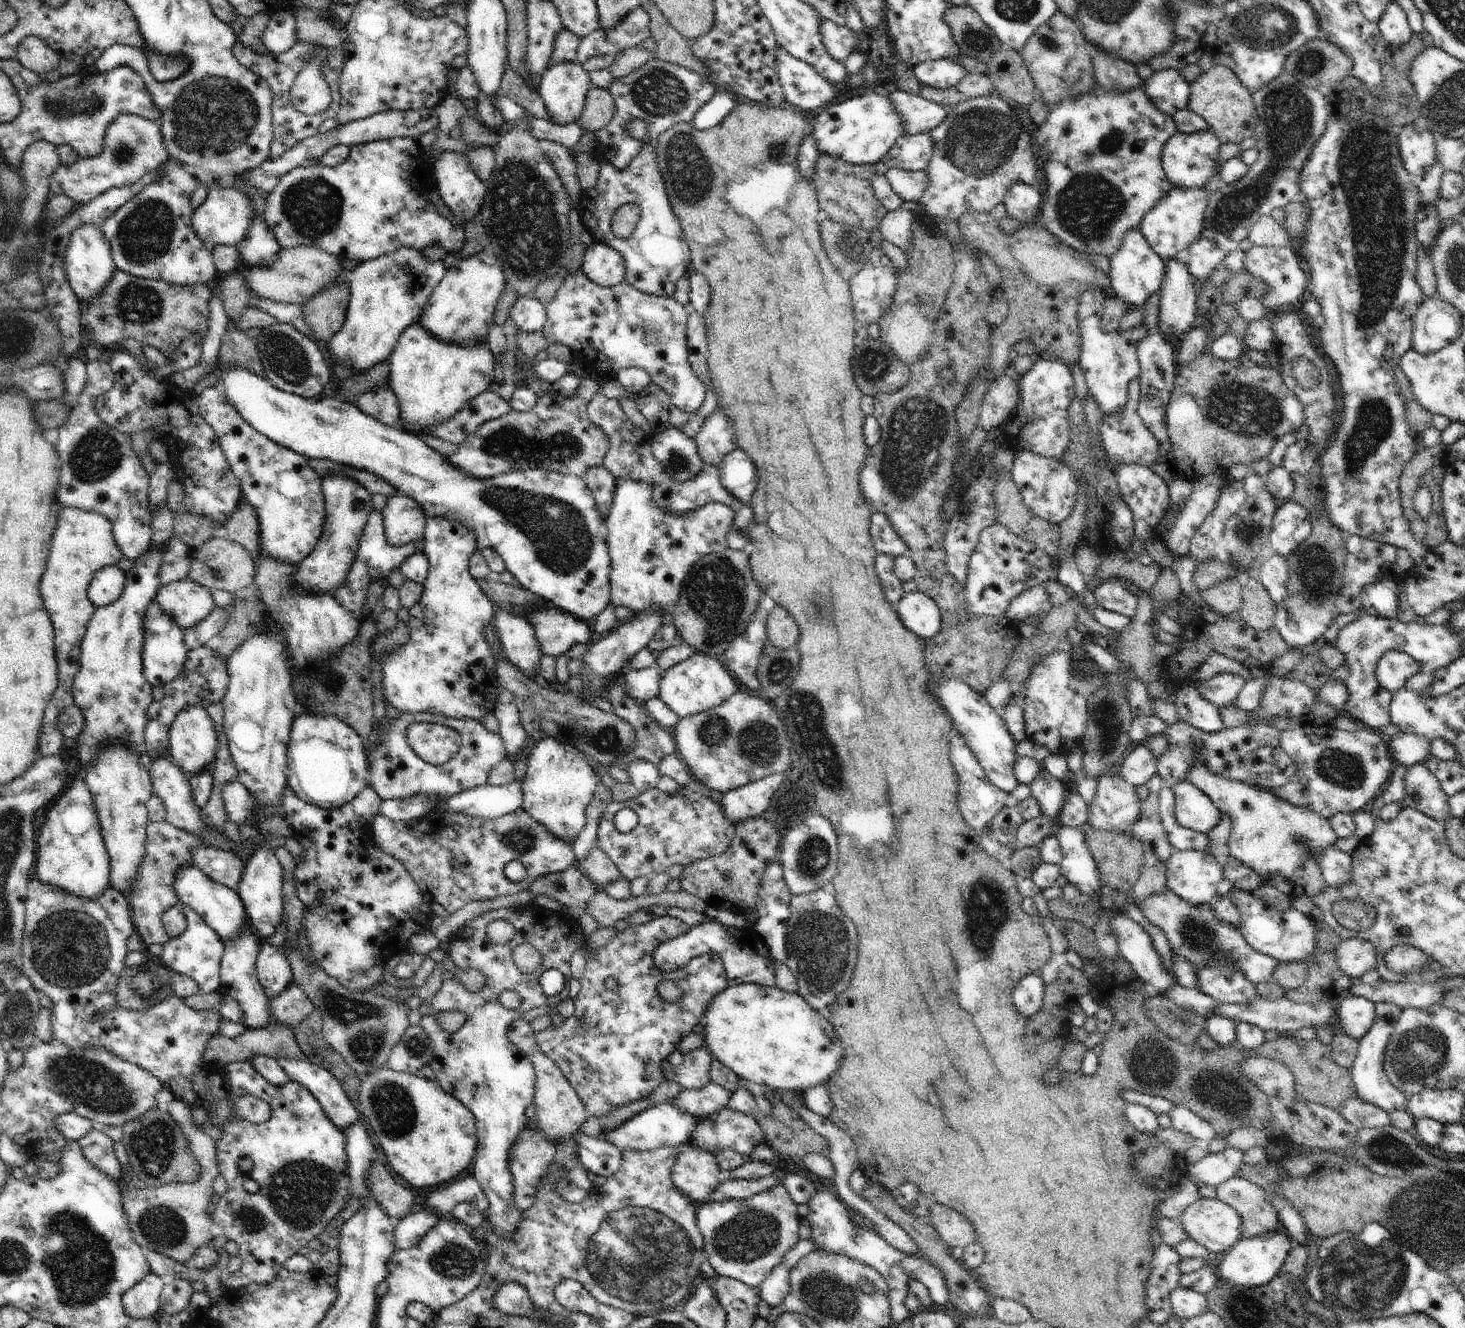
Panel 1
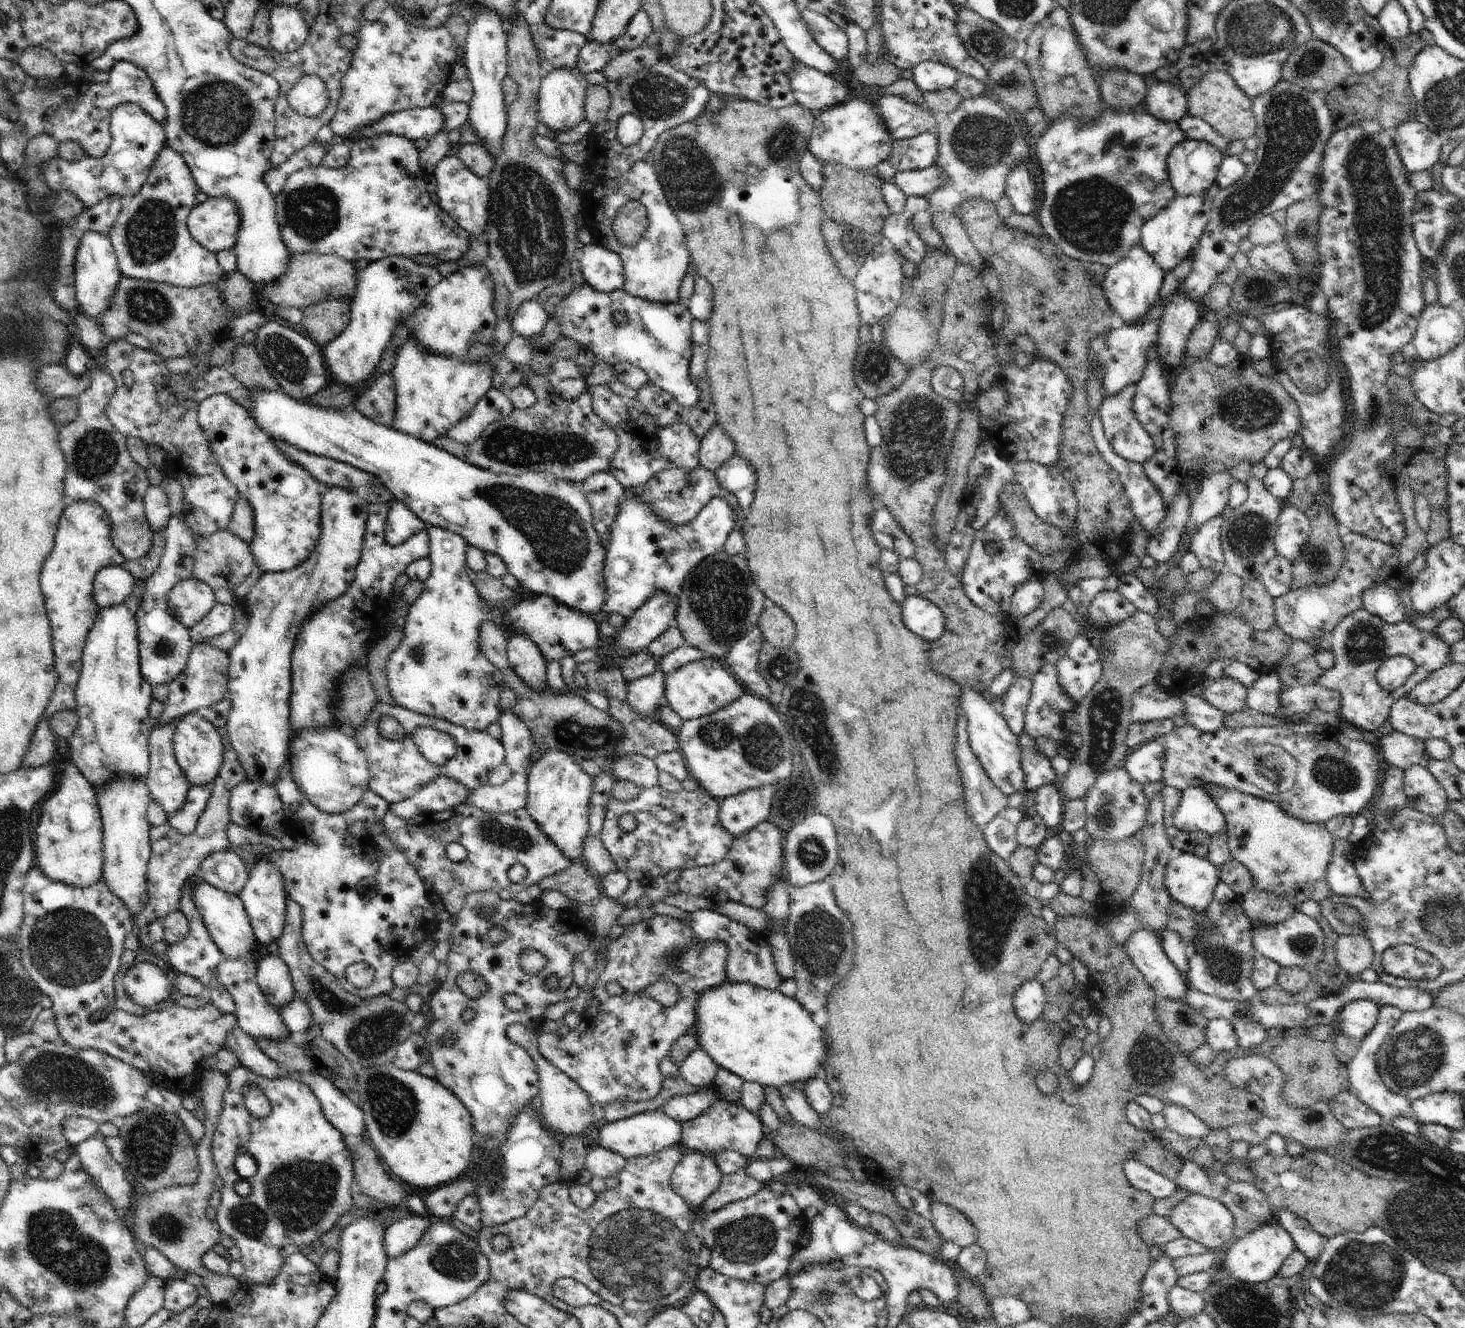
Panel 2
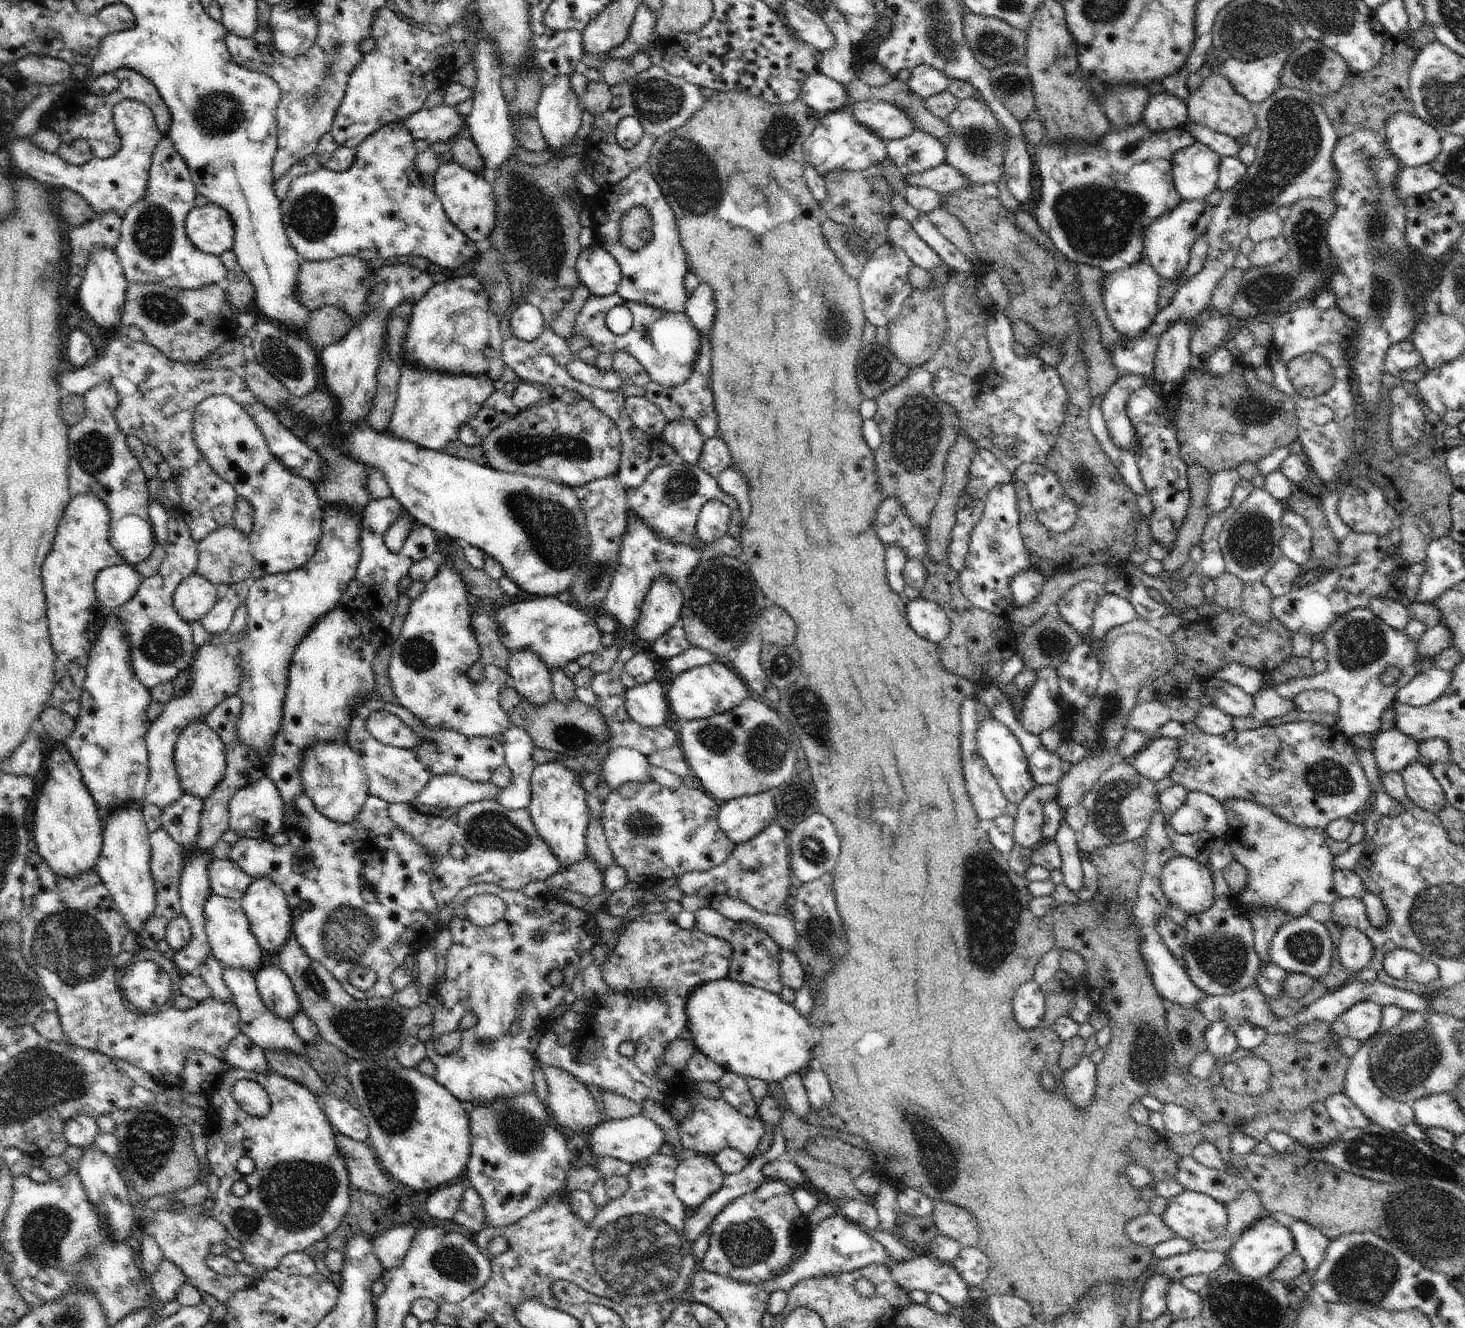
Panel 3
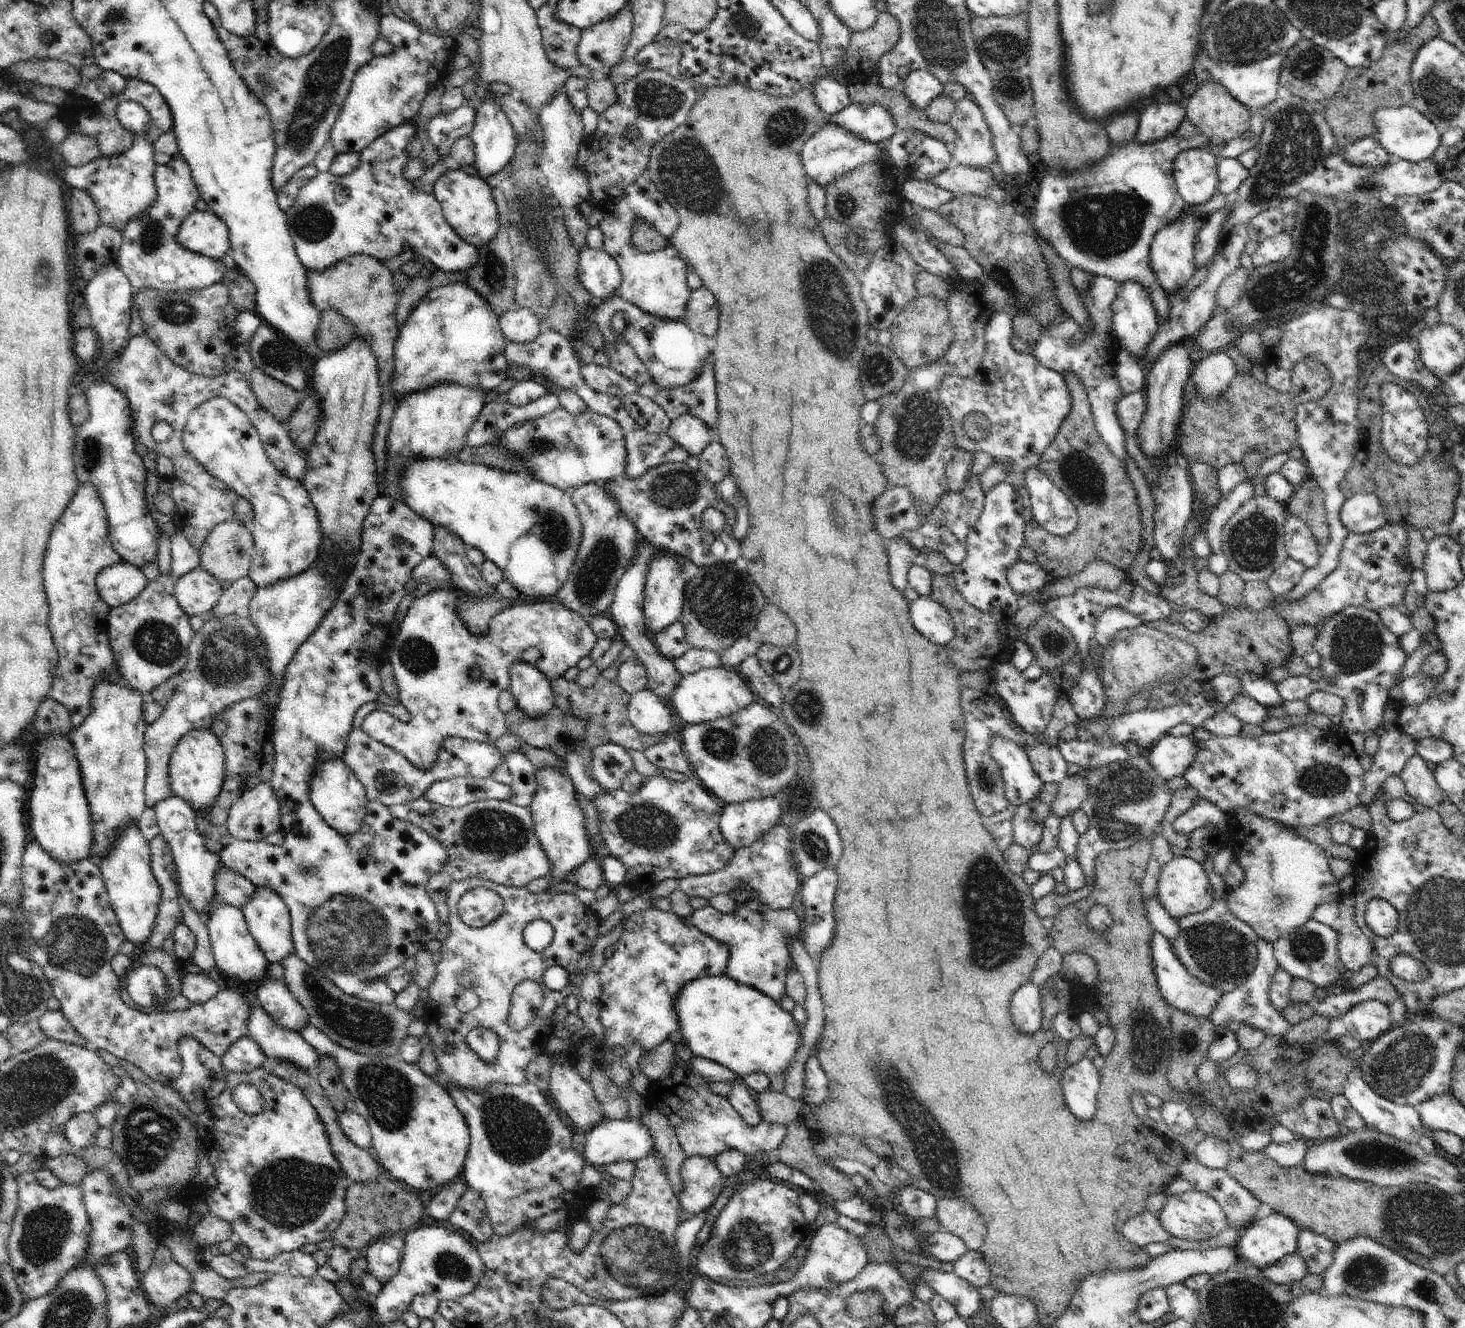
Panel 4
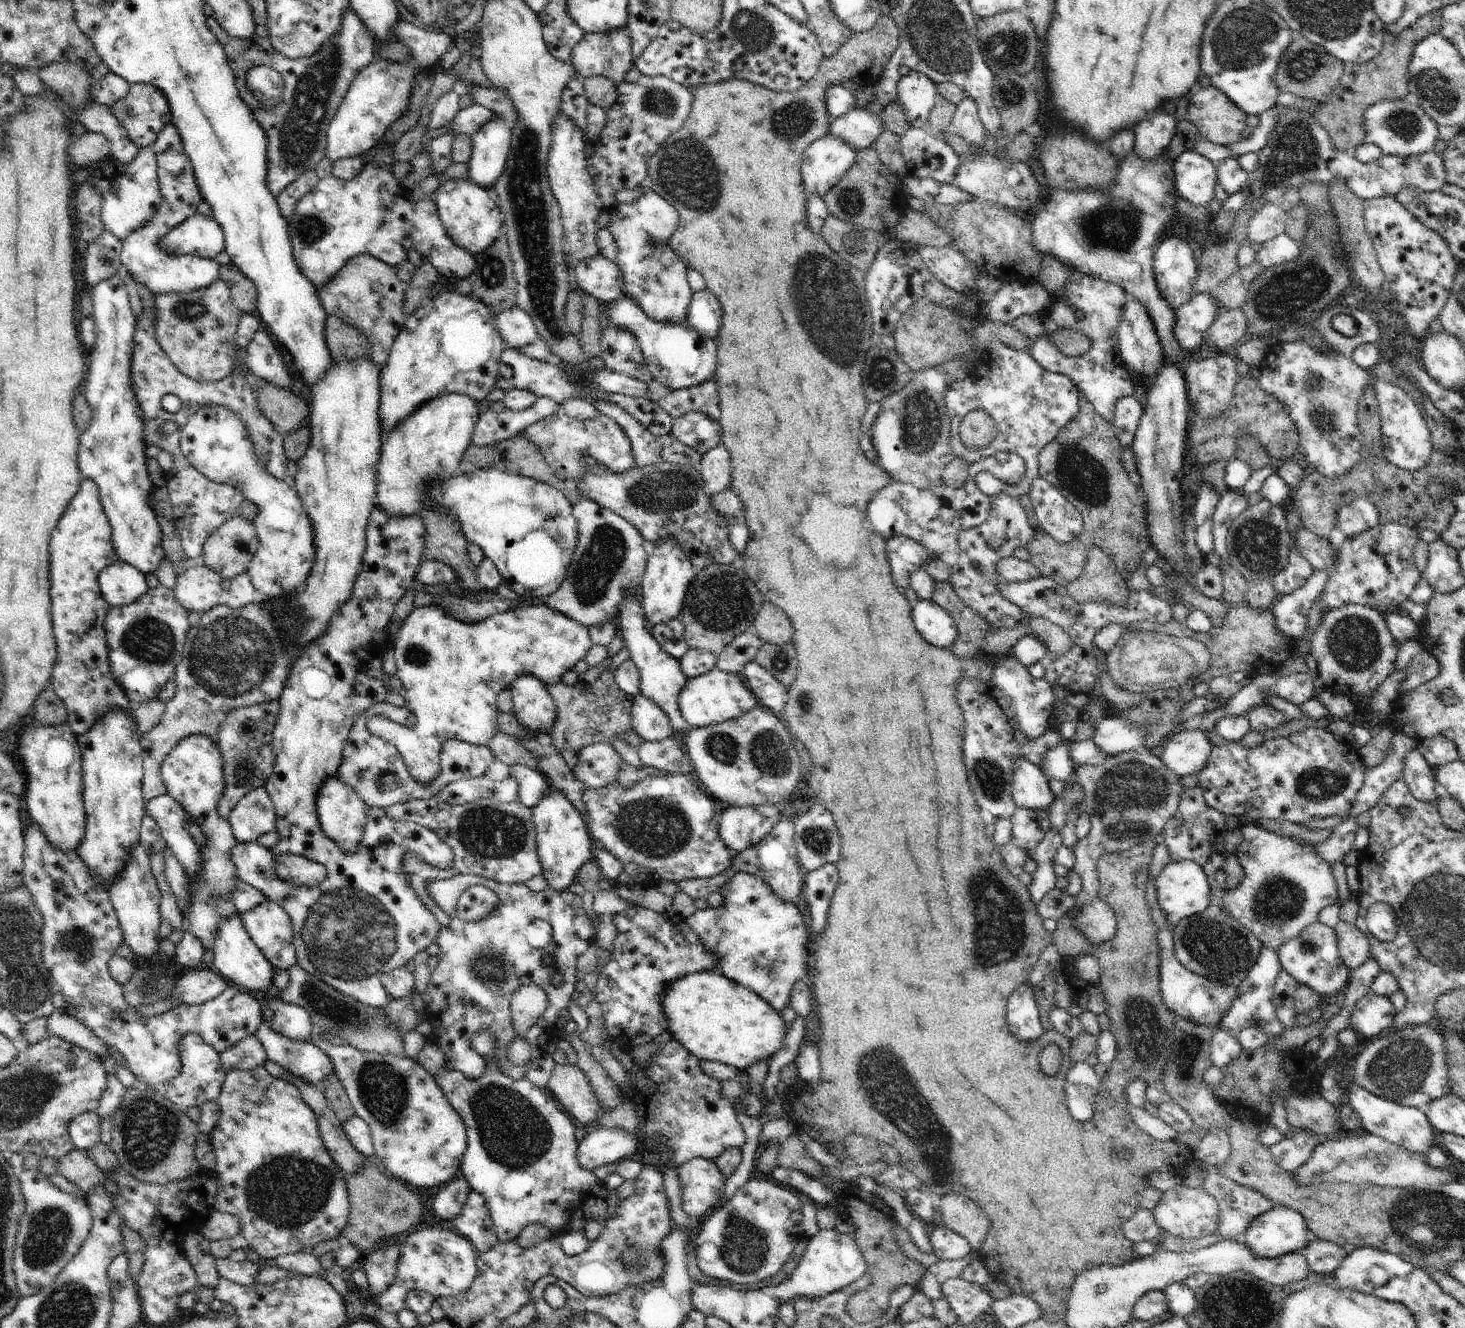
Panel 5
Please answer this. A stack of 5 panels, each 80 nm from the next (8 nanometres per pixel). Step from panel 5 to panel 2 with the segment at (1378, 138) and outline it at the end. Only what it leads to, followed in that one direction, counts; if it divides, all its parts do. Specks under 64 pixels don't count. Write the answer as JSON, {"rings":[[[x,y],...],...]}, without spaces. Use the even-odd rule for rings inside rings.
{"rings":[[[1418,119],[1404,121],[1394,128],[1394,142],[1402,164],[1409,173],[1430,170],[1440,156],[1441,141]]]}

